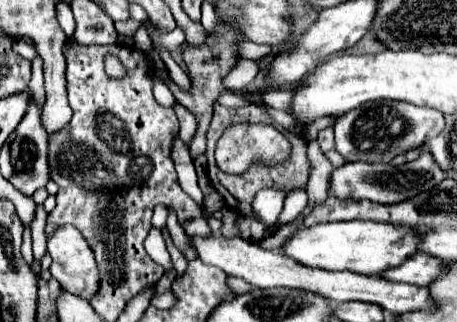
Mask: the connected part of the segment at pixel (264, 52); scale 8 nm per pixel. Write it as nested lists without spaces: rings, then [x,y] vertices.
[[[242,40],[242,42],[238,44],[238,56],[240,56],[240,58],[262,60],[262,58],[266,58],[268,54],[272,54],[272,48],[270,48],[270,46],[258,46],[258,44],[246,42],[246,40]]]

